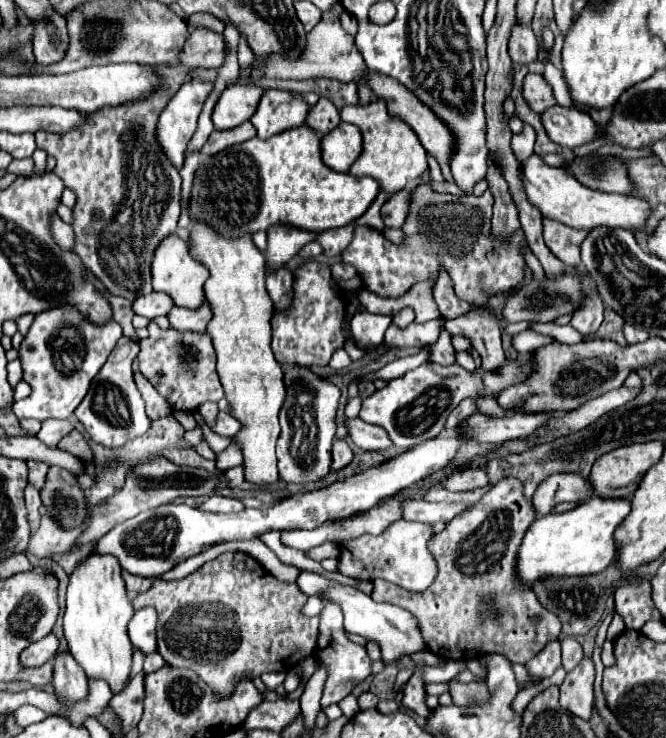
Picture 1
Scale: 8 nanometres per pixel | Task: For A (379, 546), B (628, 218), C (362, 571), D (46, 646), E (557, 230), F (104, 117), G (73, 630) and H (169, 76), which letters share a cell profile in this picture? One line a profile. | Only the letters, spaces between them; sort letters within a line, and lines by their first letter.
A C
B
D
E
F H
G

